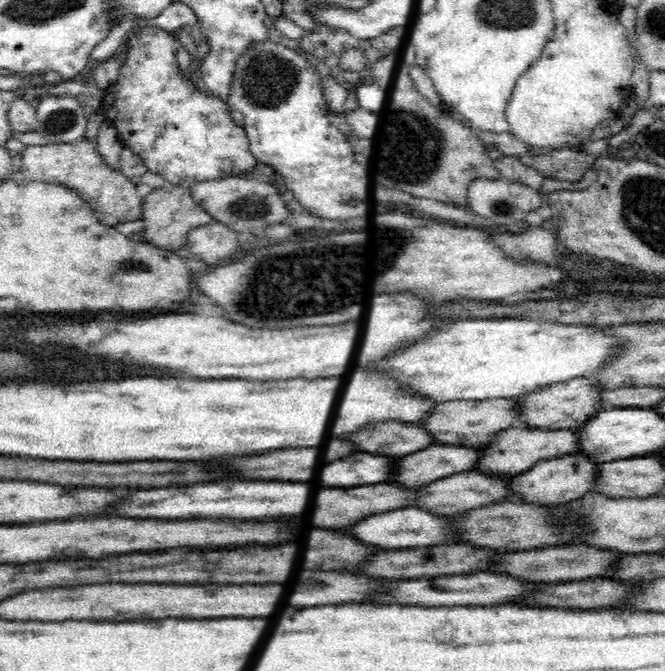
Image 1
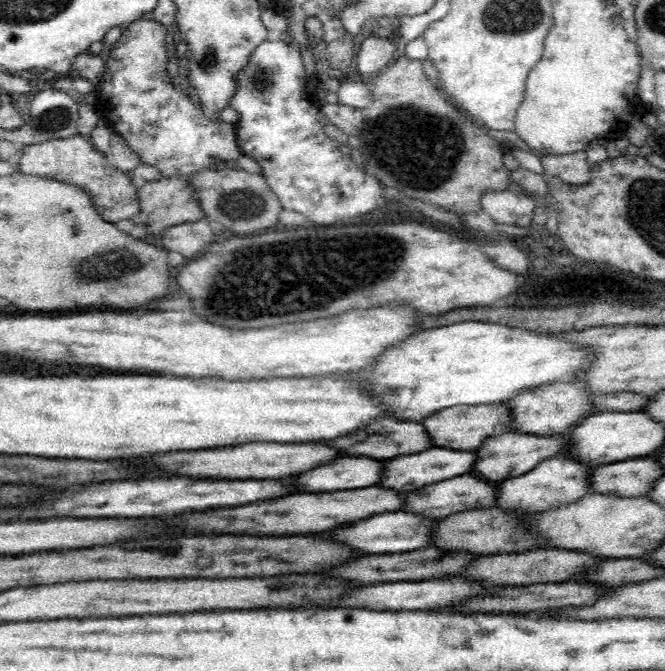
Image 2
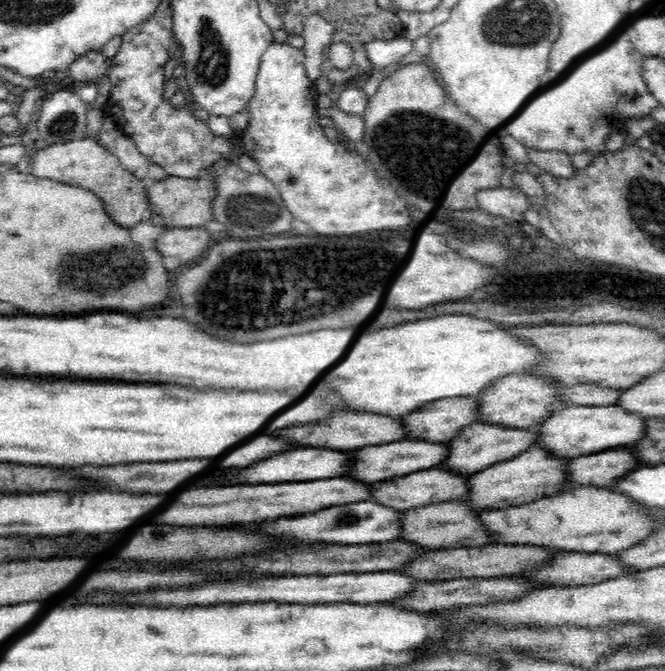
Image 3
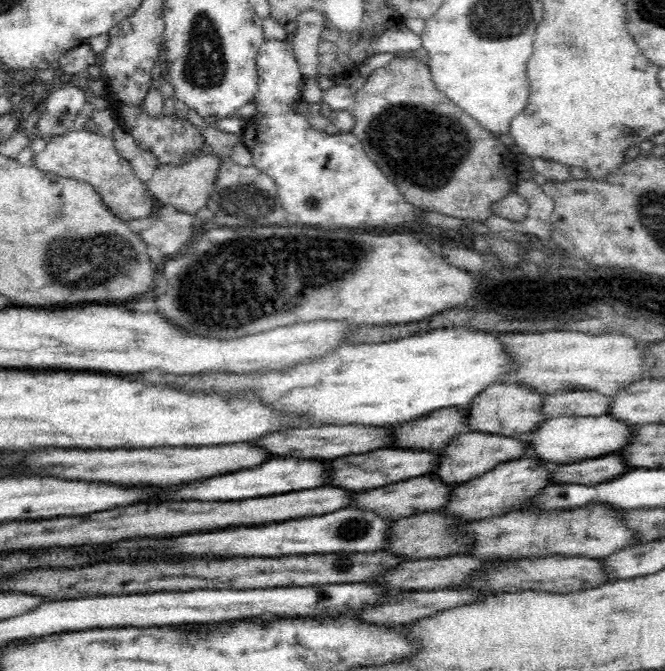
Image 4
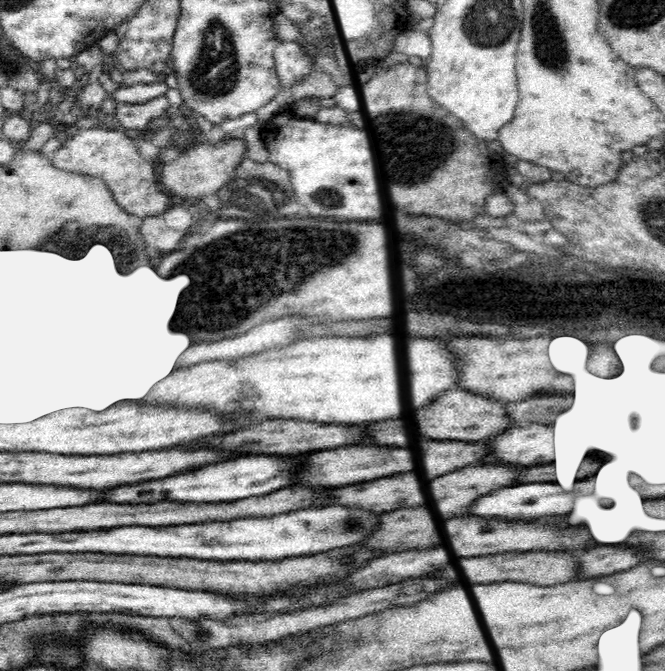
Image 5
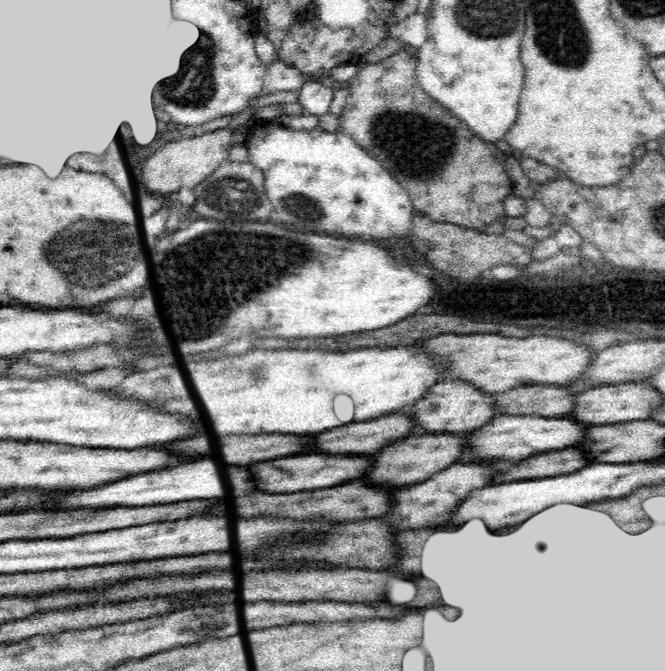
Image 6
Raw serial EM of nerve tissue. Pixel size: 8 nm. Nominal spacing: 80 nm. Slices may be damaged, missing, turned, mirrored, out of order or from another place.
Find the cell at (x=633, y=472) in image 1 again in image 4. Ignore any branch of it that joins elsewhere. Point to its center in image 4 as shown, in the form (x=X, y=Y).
(x=589, y=473)

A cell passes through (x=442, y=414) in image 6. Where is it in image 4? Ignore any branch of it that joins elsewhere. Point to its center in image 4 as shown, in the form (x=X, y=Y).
(x=508, y=409)

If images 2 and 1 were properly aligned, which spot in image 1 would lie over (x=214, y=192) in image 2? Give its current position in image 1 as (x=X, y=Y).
(x=225, y=195)

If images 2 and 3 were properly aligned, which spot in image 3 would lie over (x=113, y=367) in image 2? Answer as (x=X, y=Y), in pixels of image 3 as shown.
(x=122, y=375)

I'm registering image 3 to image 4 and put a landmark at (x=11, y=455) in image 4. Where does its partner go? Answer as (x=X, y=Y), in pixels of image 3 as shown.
(x=21, y=465)

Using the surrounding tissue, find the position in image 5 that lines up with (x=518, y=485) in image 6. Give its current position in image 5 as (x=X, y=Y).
(x=508, y=488)

